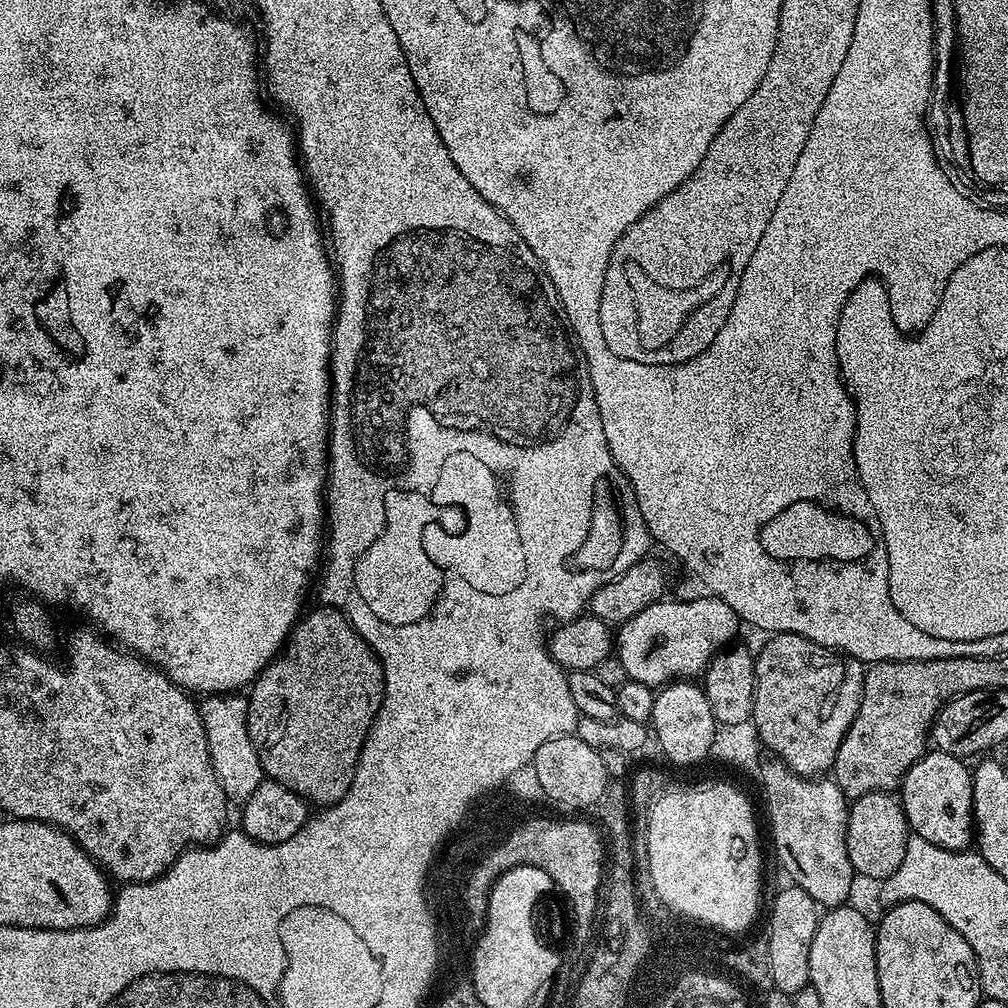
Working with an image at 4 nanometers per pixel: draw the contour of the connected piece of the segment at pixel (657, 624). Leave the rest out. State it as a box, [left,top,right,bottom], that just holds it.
[614,594,742,690]

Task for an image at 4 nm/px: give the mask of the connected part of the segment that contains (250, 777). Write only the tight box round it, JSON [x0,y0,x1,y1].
[198,693,264,801]

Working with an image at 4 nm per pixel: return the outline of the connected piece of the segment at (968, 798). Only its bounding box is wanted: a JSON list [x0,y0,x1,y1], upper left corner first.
[898,751,974,852]

